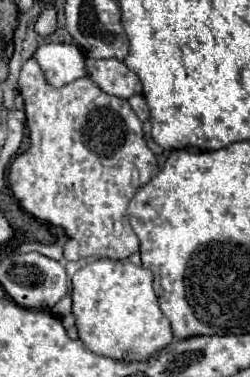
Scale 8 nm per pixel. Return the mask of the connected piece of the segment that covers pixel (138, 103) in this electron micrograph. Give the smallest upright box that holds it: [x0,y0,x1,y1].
[128,95,148,121]

